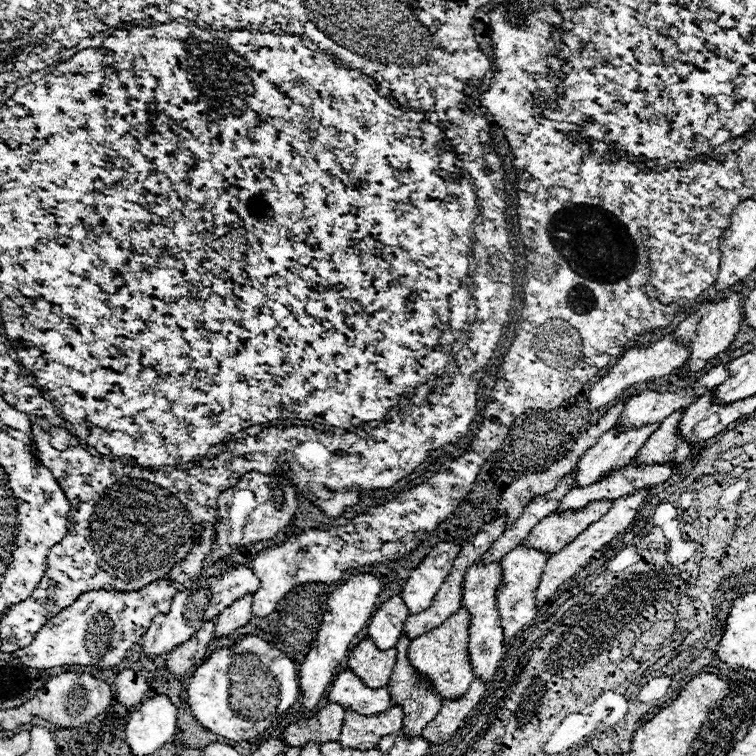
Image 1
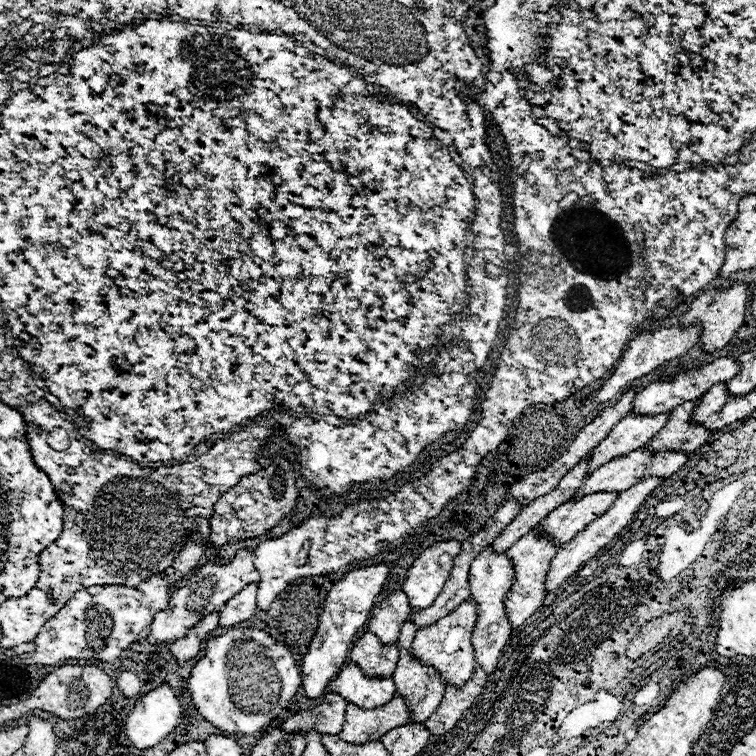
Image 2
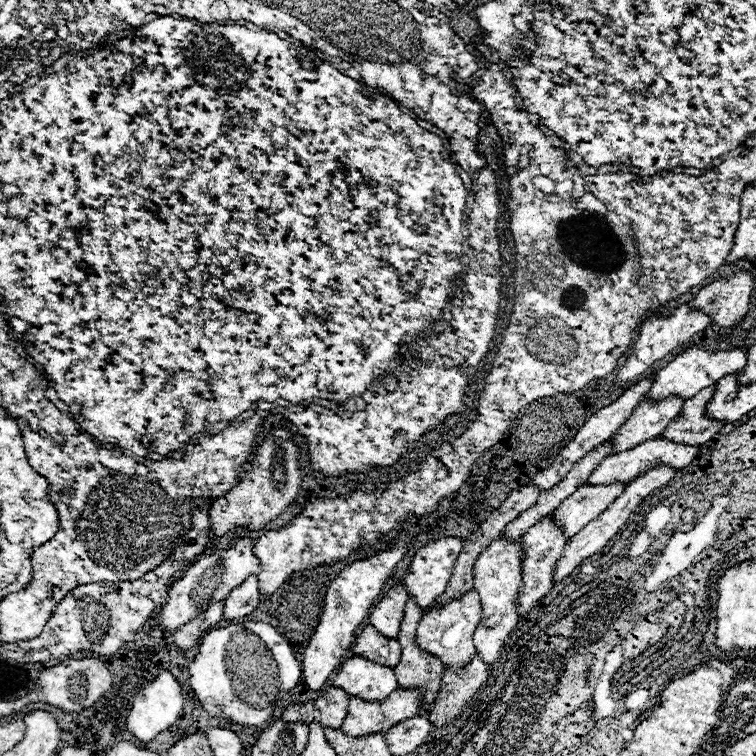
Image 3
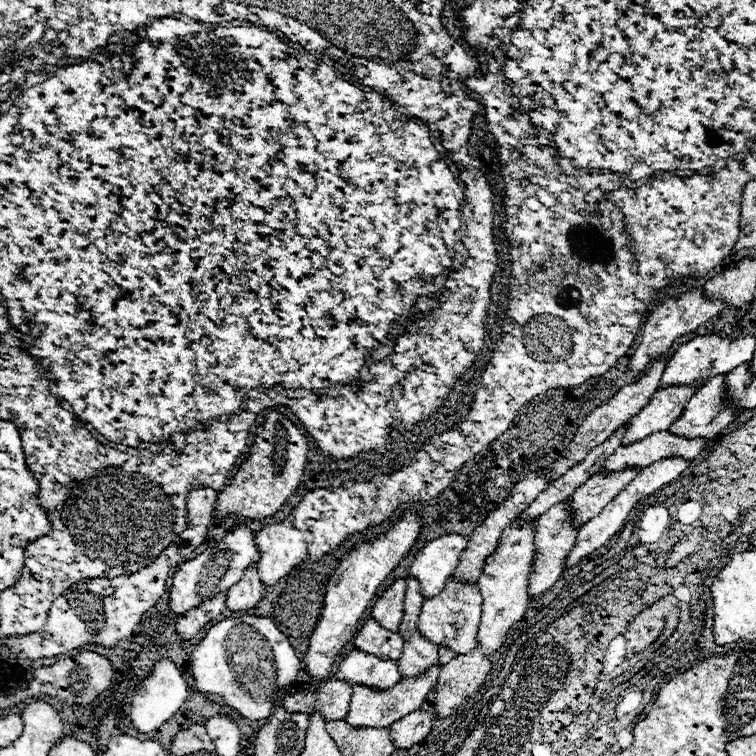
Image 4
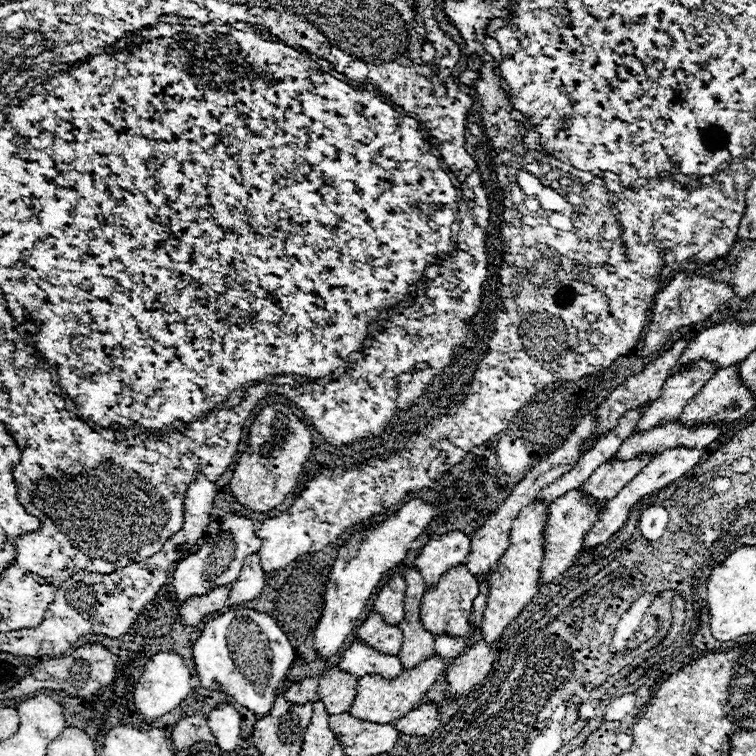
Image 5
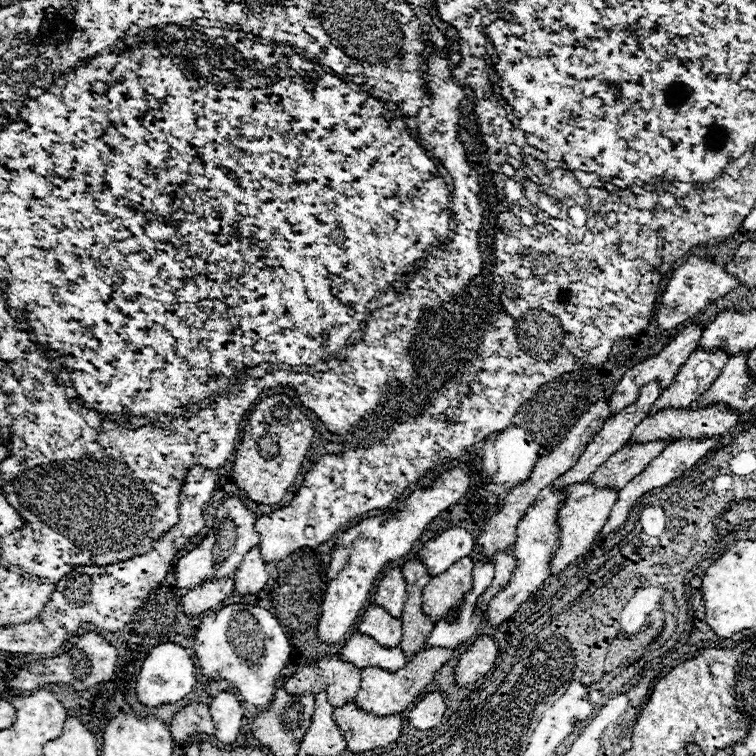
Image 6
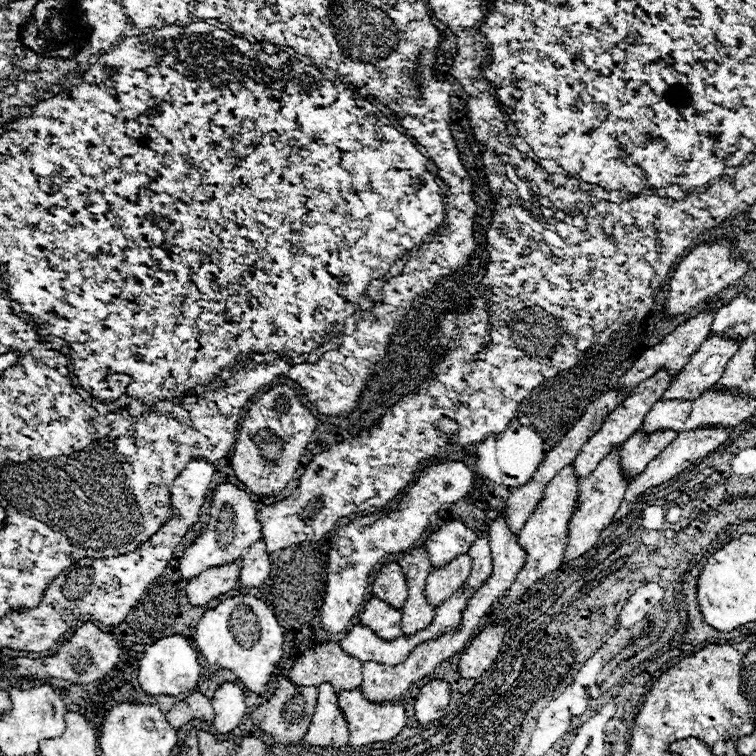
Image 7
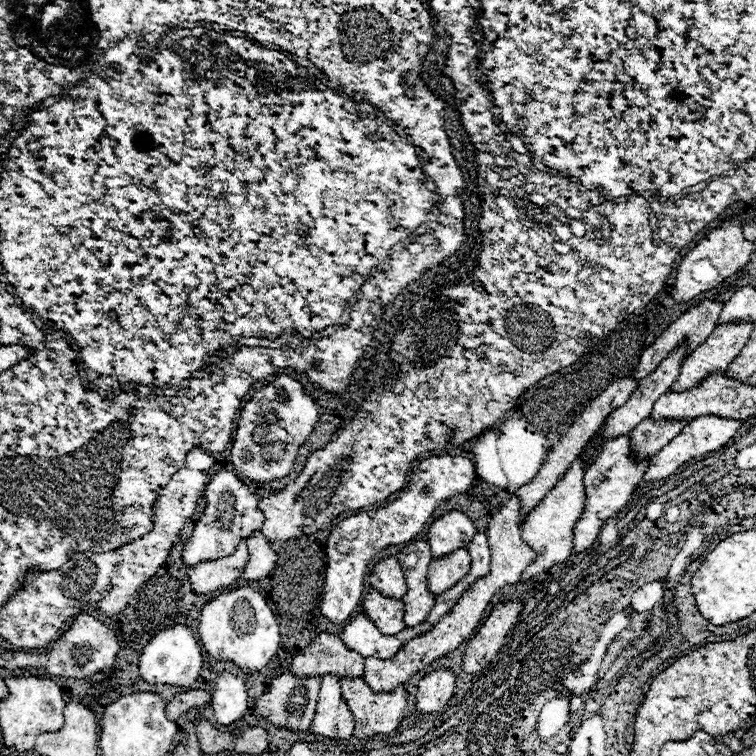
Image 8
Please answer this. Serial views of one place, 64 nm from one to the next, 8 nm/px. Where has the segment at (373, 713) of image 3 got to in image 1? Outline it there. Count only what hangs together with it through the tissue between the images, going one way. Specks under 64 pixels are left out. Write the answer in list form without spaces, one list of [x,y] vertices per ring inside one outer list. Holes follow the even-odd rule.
[[[390,706],[386,712],[374,716],[362,716],[354,710],[346,710],[338,742],[346,748],[356,748],[356,750],[374,748],[382,736],[400,732],[402,720],[404,712],[400,706]]]

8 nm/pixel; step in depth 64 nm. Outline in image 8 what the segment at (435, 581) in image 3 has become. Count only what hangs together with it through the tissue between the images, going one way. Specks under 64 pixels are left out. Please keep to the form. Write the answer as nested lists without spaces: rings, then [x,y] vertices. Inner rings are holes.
[[[460,510],[446,512],[444,516],[436,518],[428,530],[428,544],[430,544],[432,556],[440,558],[452,550],[468,546],[474,534],[476,534],[476,528],[464,512]]]

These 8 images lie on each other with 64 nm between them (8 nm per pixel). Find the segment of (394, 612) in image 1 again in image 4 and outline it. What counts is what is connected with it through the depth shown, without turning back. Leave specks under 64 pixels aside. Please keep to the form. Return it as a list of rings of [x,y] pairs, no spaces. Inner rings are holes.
[[[396,578],[372,606],[372,618],[376,618],[384,628],[396,632],[402,616],[404,616],[404,594],[406,594],[406,580]]]

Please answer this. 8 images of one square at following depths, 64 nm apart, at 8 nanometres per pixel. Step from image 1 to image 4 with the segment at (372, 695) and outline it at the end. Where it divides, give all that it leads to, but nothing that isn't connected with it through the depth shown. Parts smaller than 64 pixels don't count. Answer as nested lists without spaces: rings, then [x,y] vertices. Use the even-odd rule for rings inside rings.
[[[358,648],[350,650],[338,666],[338,678],[344,678],[352,684],[368,684],[380,690],[392,688],[400,680],[398,662],[396,660],[382,660],[378,656],[370,656]]]

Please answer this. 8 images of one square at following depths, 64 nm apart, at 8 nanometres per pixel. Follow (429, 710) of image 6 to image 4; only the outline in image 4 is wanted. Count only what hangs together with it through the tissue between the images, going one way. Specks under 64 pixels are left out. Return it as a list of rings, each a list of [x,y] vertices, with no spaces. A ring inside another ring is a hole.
[[[428,710],[406,714],[402,720],[390,726],[390,736],[394,740],[394,746],[410,748],[412,744],[418,744],[432,732],[432,724],[434,724],[434,714],[430,714]]]

